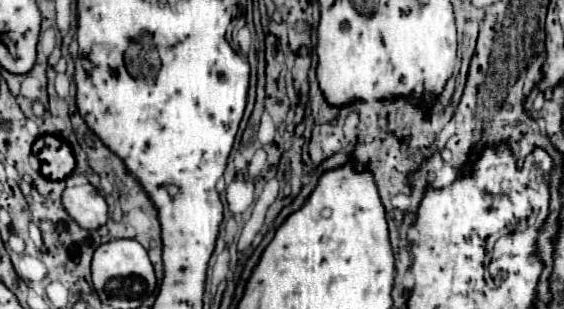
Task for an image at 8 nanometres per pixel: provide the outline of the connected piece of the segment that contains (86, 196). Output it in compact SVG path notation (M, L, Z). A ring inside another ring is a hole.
M92 184L66 188L62 204L66 212L86 230L98 230L108 220L108 204Z

